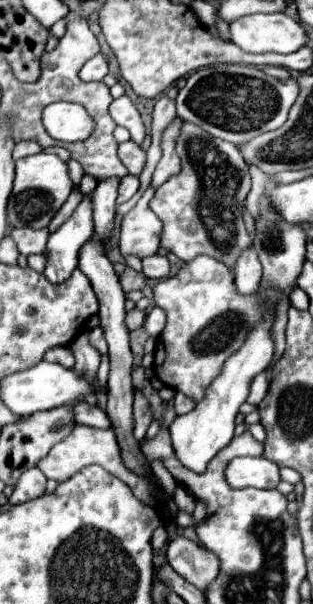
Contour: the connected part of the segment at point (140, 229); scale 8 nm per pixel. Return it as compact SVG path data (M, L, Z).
M149 185L143 193L143 197L137 201L137 205L123 217L121 223L121 253L137 255L137 257L149 257L155 255L159 249L159 237L163 231L163 223L149 207L151 197L155 195L155 189Z

